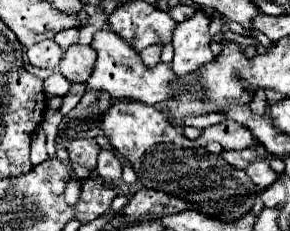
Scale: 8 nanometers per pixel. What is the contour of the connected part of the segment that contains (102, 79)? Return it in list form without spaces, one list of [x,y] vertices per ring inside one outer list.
[[[104,27],[104,29],[96,31],[90,45],[92,45],[92,49],[96,49],[98,59],[96,59],[96,67],[90,75],[90,79],[86,83],[86,91],[108,91],[116,99],[128,97],[128,99],[144,101],[148,105],[156,105],[156,103],[164,101],[168,97],[168,93],[172,93],[168,87],[168,83],[174,81],[174,73],[172,73],[170,65],[158,63],[154,69],[146,69],[140,55],[128,43],[124,43],[122,37],[116,37],[116,33],[112,29]]]

